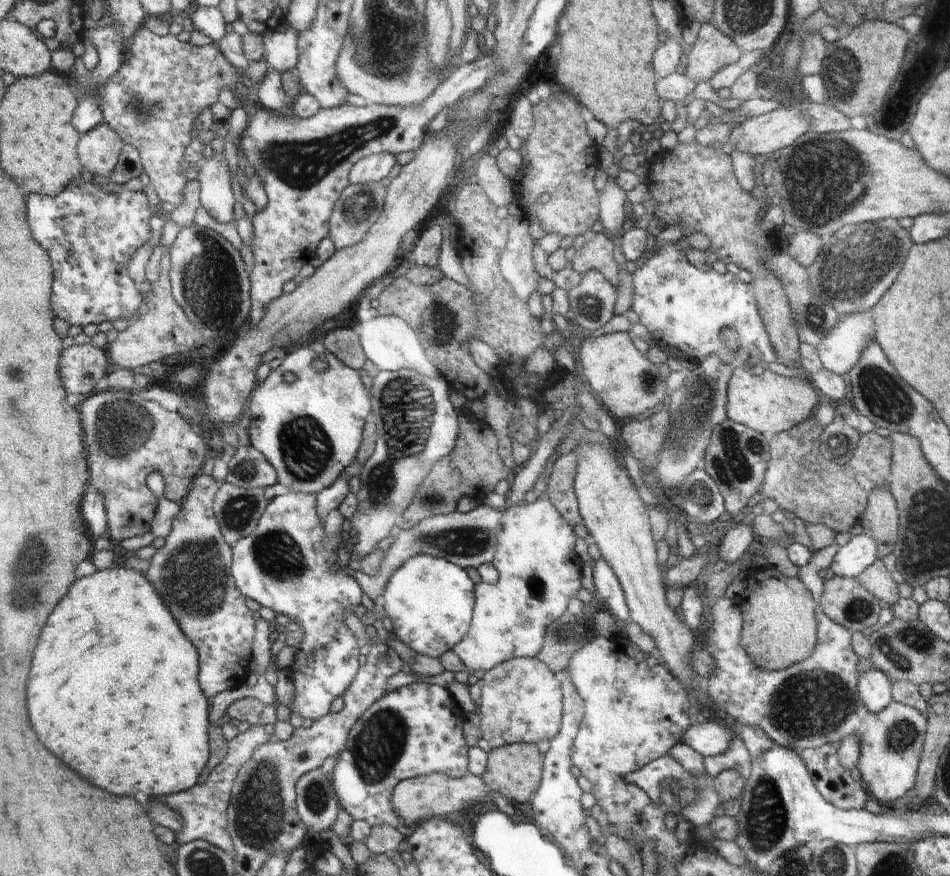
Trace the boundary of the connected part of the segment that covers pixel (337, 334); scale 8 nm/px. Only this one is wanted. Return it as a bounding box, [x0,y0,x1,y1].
[322,328,367,371]

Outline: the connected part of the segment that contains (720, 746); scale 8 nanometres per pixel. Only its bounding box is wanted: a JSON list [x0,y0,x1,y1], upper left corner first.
[682,720,734,757]

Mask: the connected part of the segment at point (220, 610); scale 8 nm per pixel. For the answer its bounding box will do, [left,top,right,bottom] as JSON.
[147,475,254,700]

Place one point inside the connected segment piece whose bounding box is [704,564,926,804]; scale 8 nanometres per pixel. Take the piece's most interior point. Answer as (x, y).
(815, 702)

